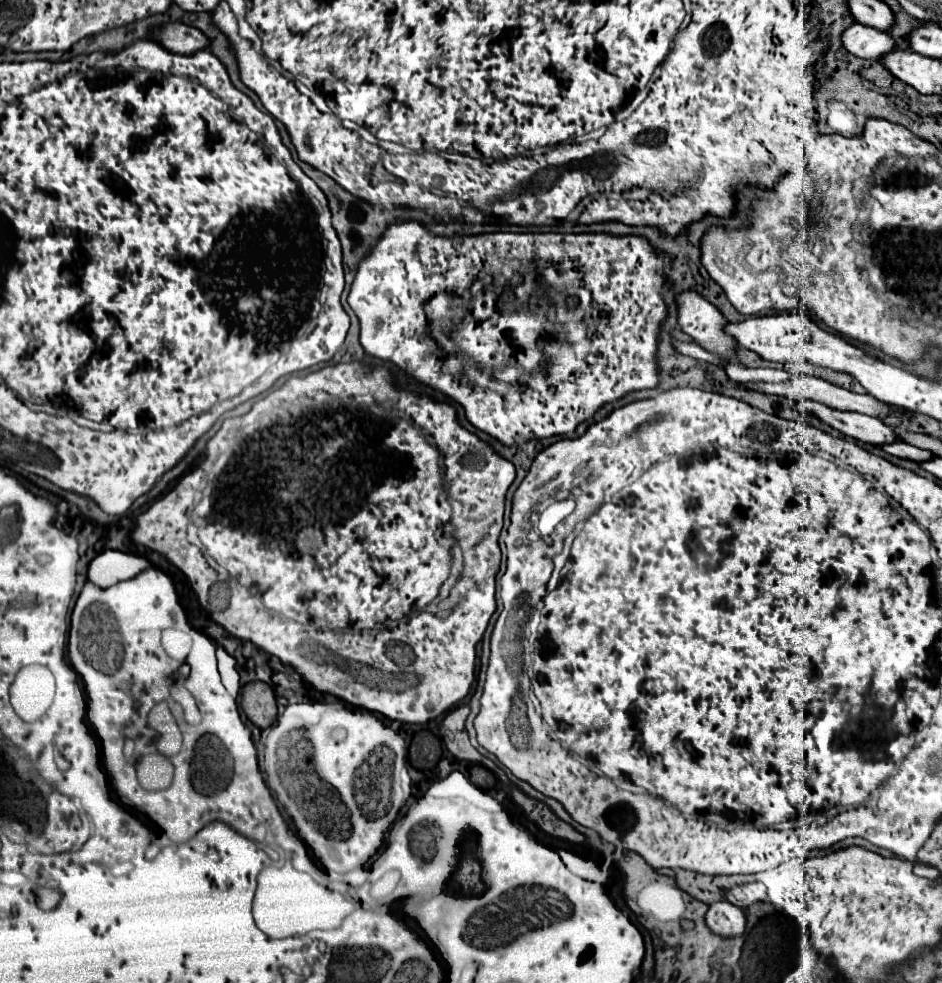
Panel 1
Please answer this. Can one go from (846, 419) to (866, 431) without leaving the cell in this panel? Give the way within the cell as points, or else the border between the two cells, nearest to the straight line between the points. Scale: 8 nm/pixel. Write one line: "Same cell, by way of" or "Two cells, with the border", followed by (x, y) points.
Same cell, by way of (867, 426)

